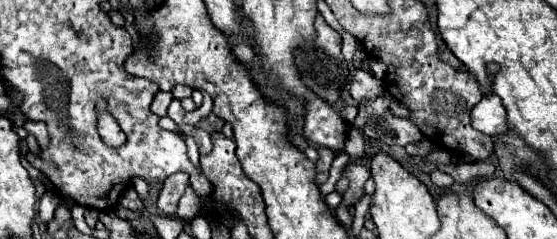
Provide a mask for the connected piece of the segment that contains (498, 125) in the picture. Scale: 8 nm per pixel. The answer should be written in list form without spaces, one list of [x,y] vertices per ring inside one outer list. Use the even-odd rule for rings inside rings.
[[[489,93],[487,97],[483,97],[475,105],[475,109],[471,113],[471,121],[473,121],[473,127],[477,131],[491,137],[506,133],[509,129],[507,111],[495,93]]]

